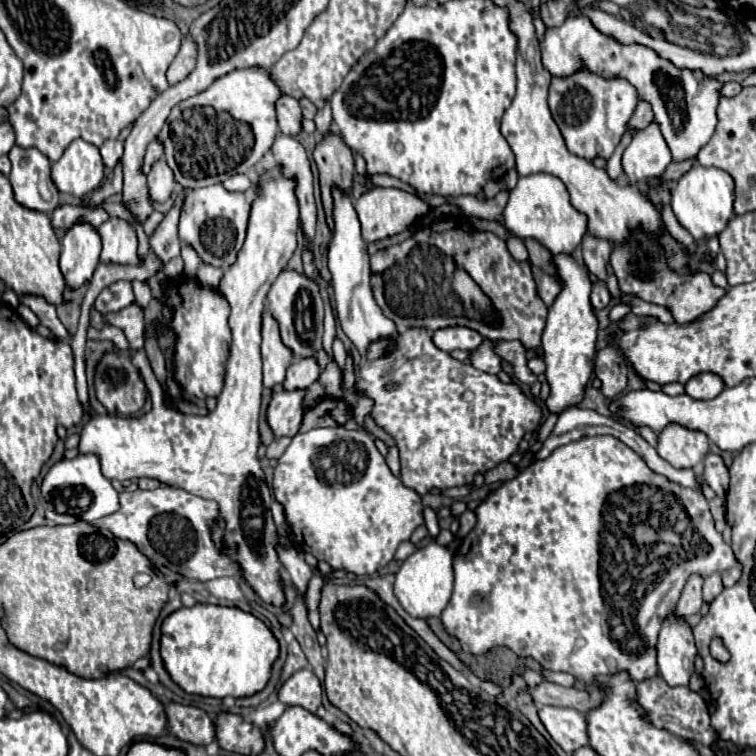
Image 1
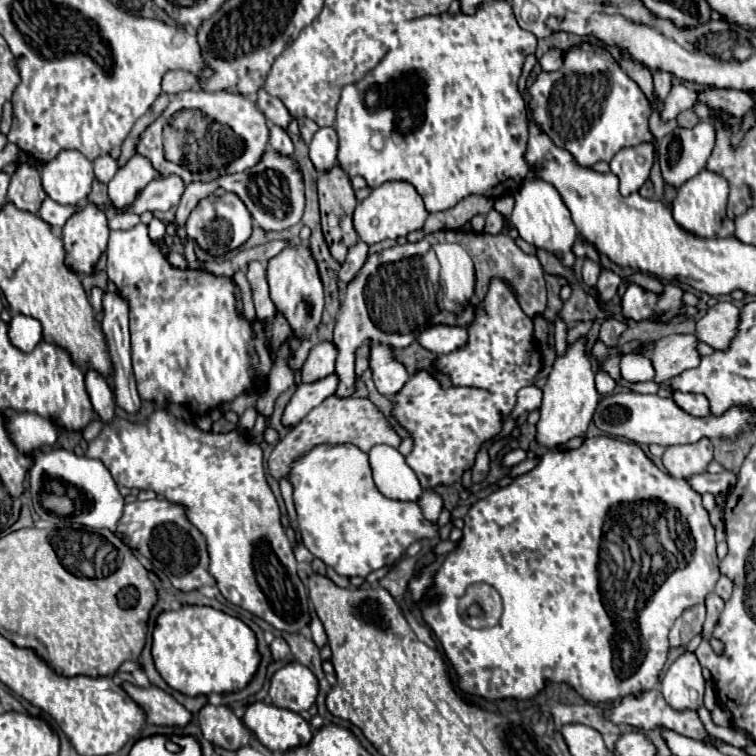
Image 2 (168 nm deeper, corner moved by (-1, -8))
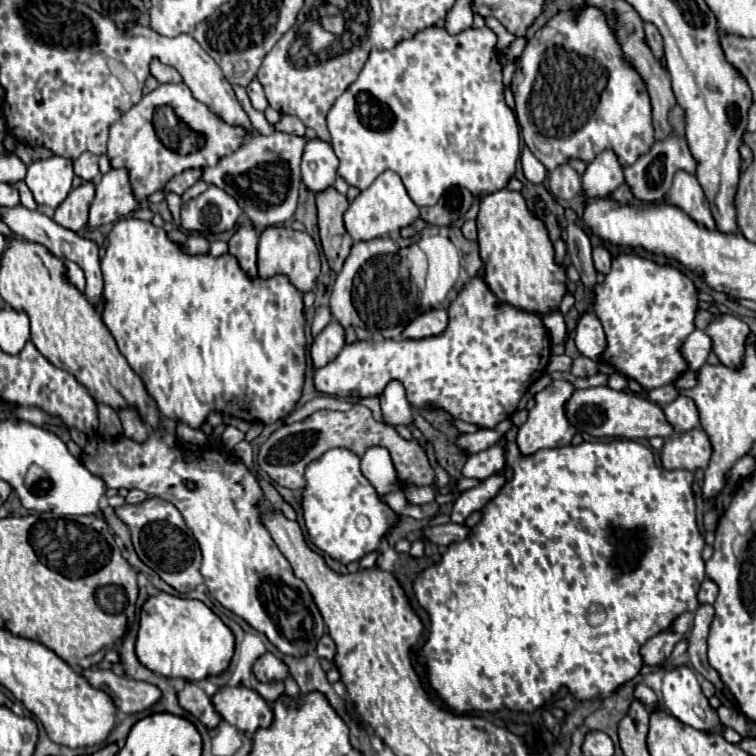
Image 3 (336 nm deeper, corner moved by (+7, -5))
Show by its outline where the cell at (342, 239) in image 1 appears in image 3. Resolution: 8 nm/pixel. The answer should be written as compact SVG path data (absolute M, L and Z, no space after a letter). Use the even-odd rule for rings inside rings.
M391 380L385 390L381 392L381 410L385 416L385 422L389 424L405 424L409 426L413 422L411 418L411 406L405 396L405 388L399 380Z

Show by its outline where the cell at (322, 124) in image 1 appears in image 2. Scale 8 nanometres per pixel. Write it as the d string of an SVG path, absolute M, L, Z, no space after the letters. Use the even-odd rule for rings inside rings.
M323 127L313 135L309 145L309 157L317 171L327 173L337 163L337 133L333 127Z

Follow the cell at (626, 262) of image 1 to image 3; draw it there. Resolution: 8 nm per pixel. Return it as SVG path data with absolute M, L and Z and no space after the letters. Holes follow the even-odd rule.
M717 314L705 334L713 340L713 352L725 366L739 366L741 354L745 348L745 334L749 334L749 326L731 314Z

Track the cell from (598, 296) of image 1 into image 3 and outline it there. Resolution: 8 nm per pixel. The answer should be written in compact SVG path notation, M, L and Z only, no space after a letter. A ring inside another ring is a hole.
M599 246L593 250L593 264L595 264L595 270L601 274L607 274L611 270L611 254L607 252L607 248Z

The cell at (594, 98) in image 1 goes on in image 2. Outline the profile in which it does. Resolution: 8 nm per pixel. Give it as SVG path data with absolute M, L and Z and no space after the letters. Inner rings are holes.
M581 43L579 49L565 49L563 53L563 67L553 73L545 73L541 69L527 89L527 105L533 121L537 121L541 131L547 133L557 147L567 149L577 165L591 167L597 161L609 163L613 155L623 147L635 147L645 141L653 141L653 135L649 131L649 115L653 113L653 109L645 93L641 93L639 85L627 73L623 73L619 63L611 57L607 49L595 47L591 43Z

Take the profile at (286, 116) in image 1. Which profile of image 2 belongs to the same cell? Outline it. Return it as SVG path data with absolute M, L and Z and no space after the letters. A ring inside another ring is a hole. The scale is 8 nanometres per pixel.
M259 89L259 93L257 93L257 107L265 113L265 117L271 123L287 129L287 125L291 121L291 115L289 115L285 105L277 97L271 97L265 89Z

